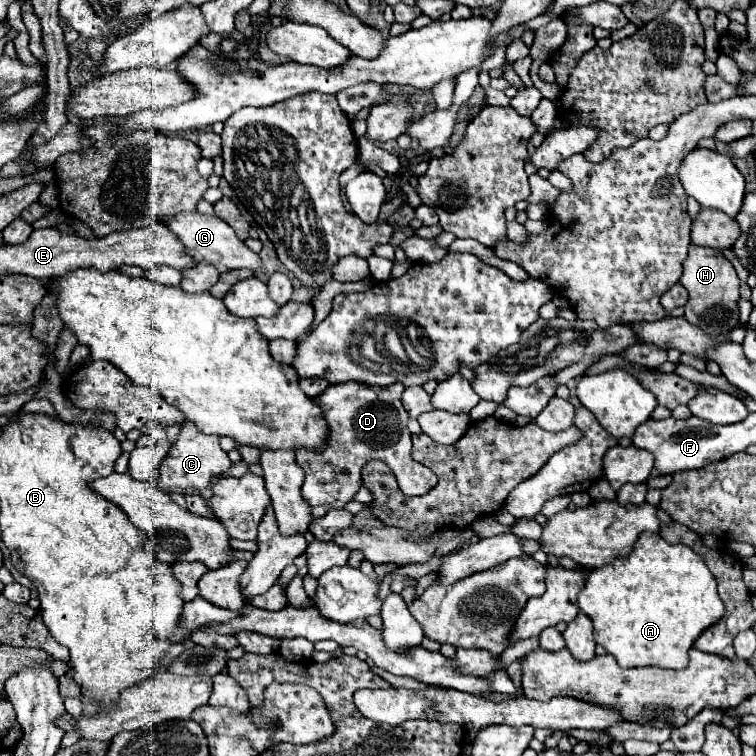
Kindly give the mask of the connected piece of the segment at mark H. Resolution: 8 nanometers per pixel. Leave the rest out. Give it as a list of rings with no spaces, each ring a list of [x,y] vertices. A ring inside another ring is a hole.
[[[690,245],[688,259],[684,261],[684,273],[680,283],[686,287],[690,299],[686,303],[686,319],[706,331],[706,335],[716,337],[720,333],[730,333],[734,327],[740,325],[738,315],[738,301],[740,301],[740,279],[732,267],[732,263],[716,249]],[[718,331],[718,333],[712,333]]]

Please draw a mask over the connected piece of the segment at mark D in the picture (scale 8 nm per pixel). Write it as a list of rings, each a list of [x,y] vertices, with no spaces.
[[[362,383],[330,385],[316,403],[322,407],[330,425],[330,437],[324,453],[312,453],[306,449],[296,451],[296,461],[306,469],[304,497],[312,507],[312,515],[322,517],[326,511],[342,509],[360,489],[360,471],[372,461],[380,459],[388,463],[398,477],[400,489],[406,495],[422,495],[436,487],[436,475],[410,459],[410,431],[406,427],[408,415],[400,403],[404,385],[394,383],[390,387],[366,387]]]

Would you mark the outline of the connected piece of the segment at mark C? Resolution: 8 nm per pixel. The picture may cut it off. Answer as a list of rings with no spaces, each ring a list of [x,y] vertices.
[[[186,421],[180,429],[178,441],[172,445],[172,449],[168,451],[168,455],[162,461],[160,487],[162,489],[178,487],[178,489],[182,489],[182,493],[186,493],[186,489],[190,489],[190,487],[194,487],[196,491],[202,491],[204,487],[208,487],[212,483],[212,479],[216,475],[222,475],[224,471],[228,471],[230,465],[232,465],[232,461],[228,459],[228,453],[222,451],[222,447],[220,447],[220,437],[204,435],[194,427],[194,423]]]

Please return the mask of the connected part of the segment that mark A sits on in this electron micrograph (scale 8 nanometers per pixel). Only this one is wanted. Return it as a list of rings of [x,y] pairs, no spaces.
[[[642,533],[630,555],[616,557],[606,567],[592,569],[578,593],[578,607],[592,619],[596,643],[614,655],[622,667],[656,665],[662,669],[684,669],[688,665],[688,651],[698,635],[724,615],[716,579],[698,553],[686,545],[670,545],[656,533]]]

